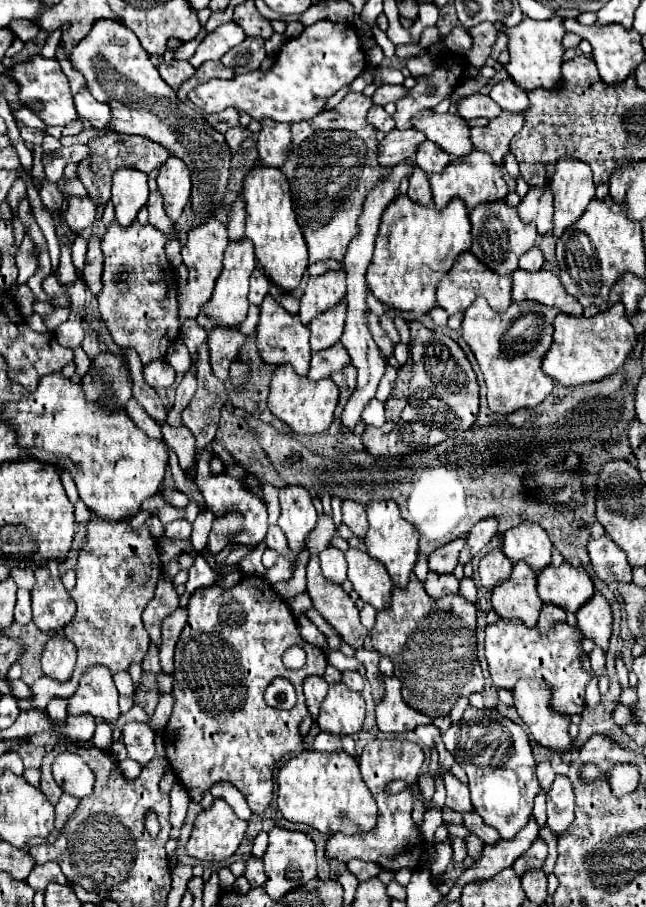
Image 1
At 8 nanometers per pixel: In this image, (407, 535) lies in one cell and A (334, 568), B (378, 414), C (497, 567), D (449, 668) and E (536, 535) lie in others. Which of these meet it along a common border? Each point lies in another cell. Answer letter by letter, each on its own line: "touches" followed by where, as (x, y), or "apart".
A: apart
B: apart
C: apart
D: touches (406, 584)
E: apart

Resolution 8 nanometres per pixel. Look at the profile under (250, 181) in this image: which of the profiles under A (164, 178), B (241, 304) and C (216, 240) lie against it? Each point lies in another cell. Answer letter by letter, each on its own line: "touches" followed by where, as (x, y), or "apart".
A: apart
B: touches (253, 249)
C: apart

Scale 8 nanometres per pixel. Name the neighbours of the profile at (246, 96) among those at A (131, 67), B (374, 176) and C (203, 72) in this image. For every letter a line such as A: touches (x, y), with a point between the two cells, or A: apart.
A: touches (196, 108)
B: touches (308, 119)
C: touches (205, 81)

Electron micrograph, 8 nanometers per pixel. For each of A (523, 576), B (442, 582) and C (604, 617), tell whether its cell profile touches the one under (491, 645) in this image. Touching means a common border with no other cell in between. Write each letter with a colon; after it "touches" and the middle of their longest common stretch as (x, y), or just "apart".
A: touches (519, 621)
B: apart
C: touches (582, 632)

